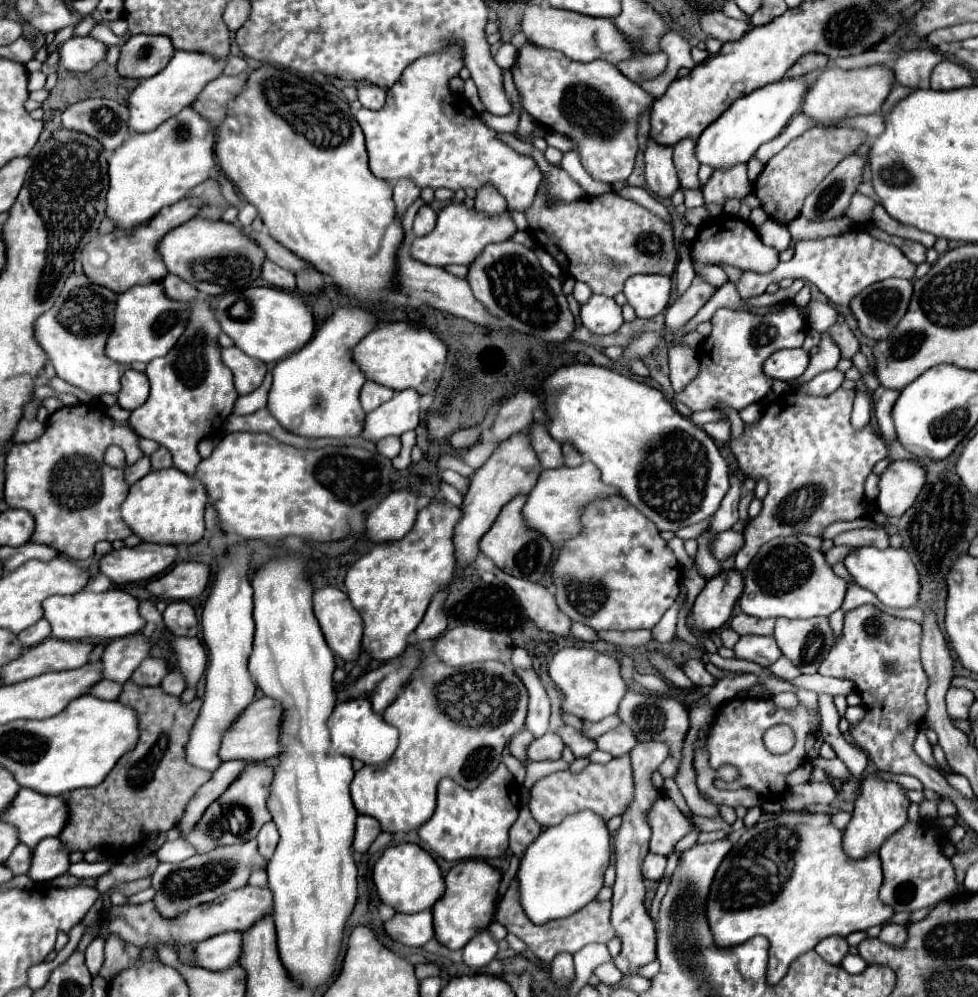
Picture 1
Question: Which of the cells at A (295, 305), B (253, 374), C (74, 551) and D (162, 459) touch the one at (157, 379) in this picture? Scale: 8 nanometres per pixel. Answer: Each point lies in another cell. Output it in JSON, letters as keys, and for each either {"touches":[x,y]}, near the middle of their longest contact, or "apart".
{"A":{"touches":[217,319]},"B":{"touches":[230,370]},"C":{"touches":[134,429]},"D":{"touches":[169,453]}}

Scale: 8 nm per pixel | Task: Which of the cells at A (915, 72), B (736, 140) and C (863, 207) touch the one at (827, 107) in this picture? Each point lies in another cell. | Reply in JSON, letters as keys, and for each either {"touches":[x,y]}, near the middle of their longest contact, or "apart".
{"A":{"touches":[894,74]},"B":{"touches":[805,94]},"C":"apart"}

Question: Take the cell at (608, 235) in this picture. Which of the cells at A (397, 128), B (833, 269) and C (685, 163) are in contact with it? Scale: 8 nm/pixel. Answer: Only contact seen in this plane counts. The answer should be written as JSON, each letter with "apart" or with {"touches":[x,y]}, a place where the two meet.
{"A":{"touches":[535,194]},"B":"apart","C":"apart"}

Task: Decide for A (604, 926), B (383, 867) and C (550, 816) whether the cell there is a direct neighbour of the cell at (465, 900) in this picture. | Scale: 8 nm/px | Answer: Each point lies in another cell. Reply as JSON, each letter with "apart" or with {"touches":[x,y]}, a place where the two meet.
{"A":{"touches":[496,909]},"B":{"touches":[443,892]},"C":"apart"}

